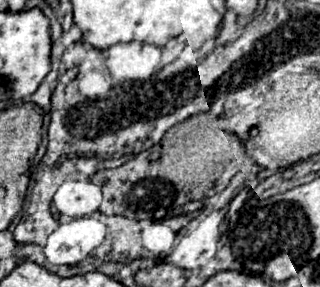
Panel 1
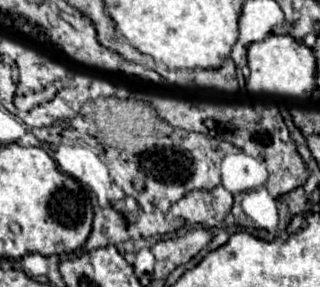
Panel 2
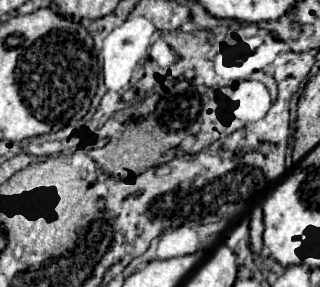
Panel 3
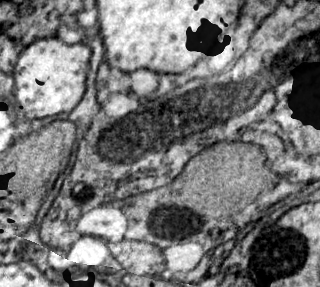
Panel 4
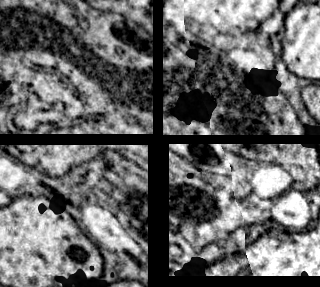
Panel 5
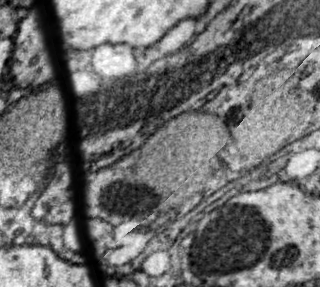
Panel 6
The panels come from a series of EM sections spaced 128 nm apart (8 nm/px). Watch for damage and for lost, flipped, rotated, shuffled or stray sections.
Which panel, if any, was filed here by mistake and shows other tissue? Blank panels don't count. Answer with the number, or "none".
none

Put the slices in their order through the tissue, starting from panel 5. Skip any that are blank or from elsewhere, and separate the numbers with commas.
5, 2, 4, 6, 1, 3

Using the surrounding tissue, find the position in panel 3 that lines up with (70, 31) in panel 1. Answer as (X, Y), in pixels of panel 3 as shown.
(240, 244)

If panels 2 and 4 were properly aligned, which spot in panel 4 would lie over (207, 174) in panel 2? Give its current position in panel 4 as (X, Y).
(141, 226)

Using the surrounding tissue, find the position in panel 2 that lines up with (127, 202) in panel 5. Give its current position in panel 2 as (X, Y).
(113, 147)

